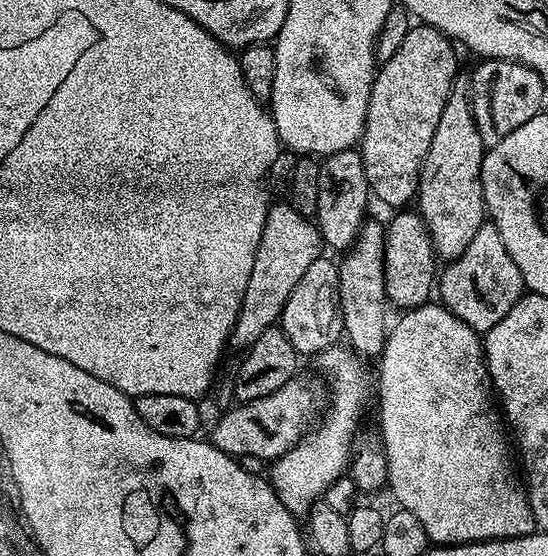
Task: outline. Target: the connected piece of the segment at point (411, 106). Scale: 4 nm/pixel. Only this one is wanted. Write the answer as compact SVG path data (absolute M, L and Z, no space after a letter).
M417 23L410 28L399 51L391 59L380 62L371 87L359 152L367 171L370 194L385 205L405 207L416 198L417 177L427 147L431 147L435 127L439 127L443 103L447 103L453 82L459 77L456 51L454 42L434 25Z

